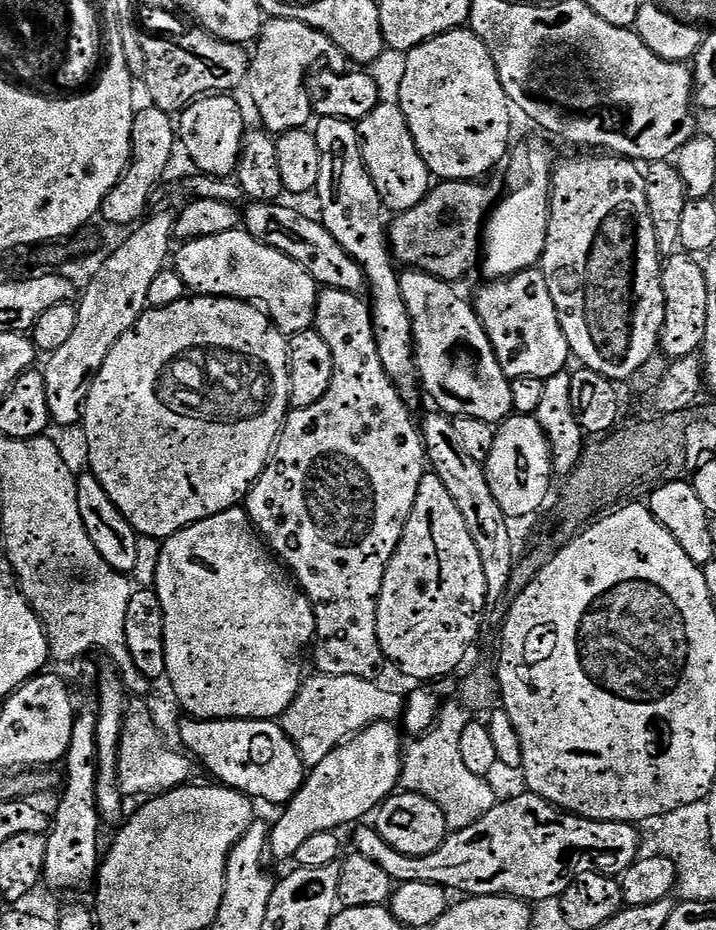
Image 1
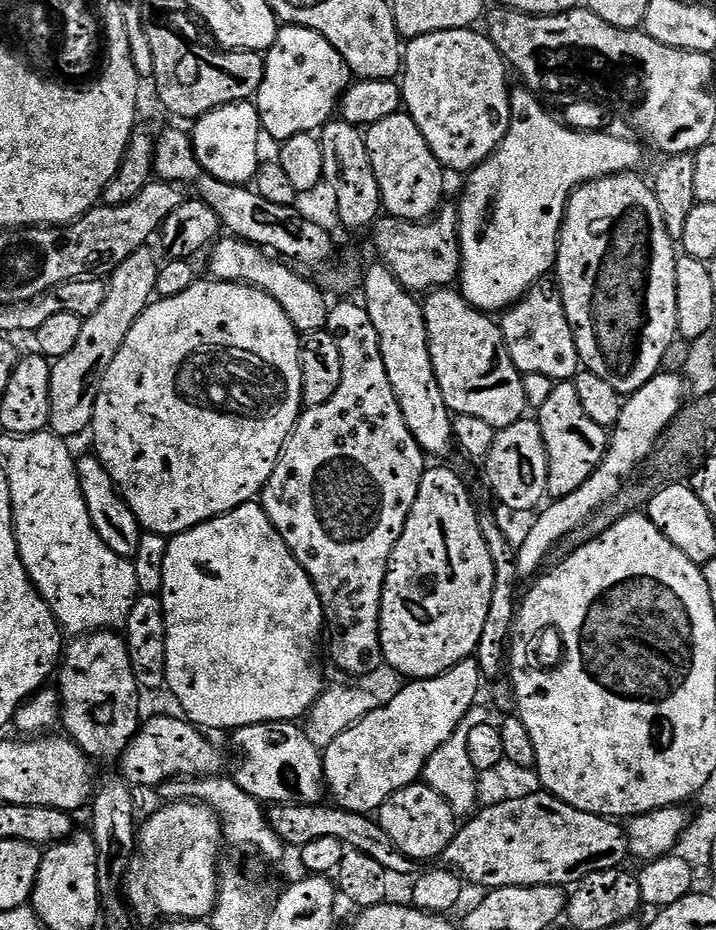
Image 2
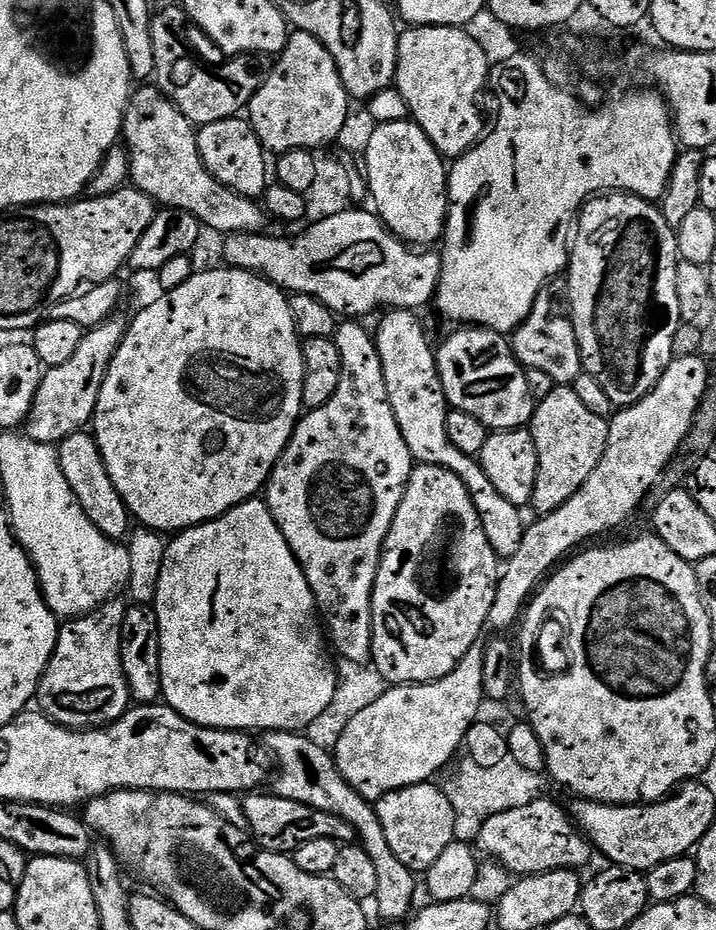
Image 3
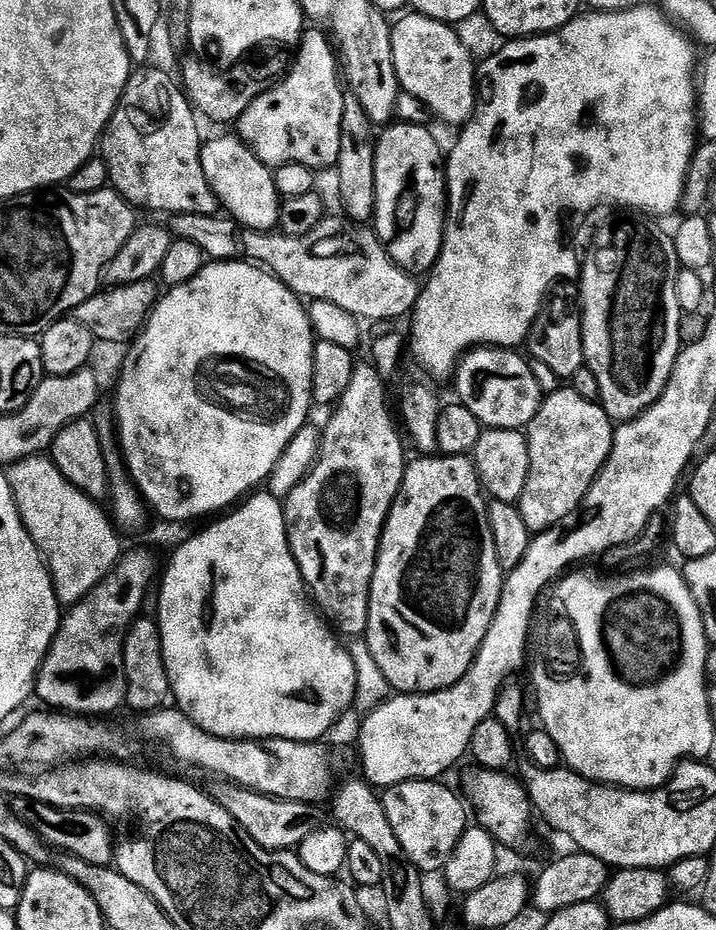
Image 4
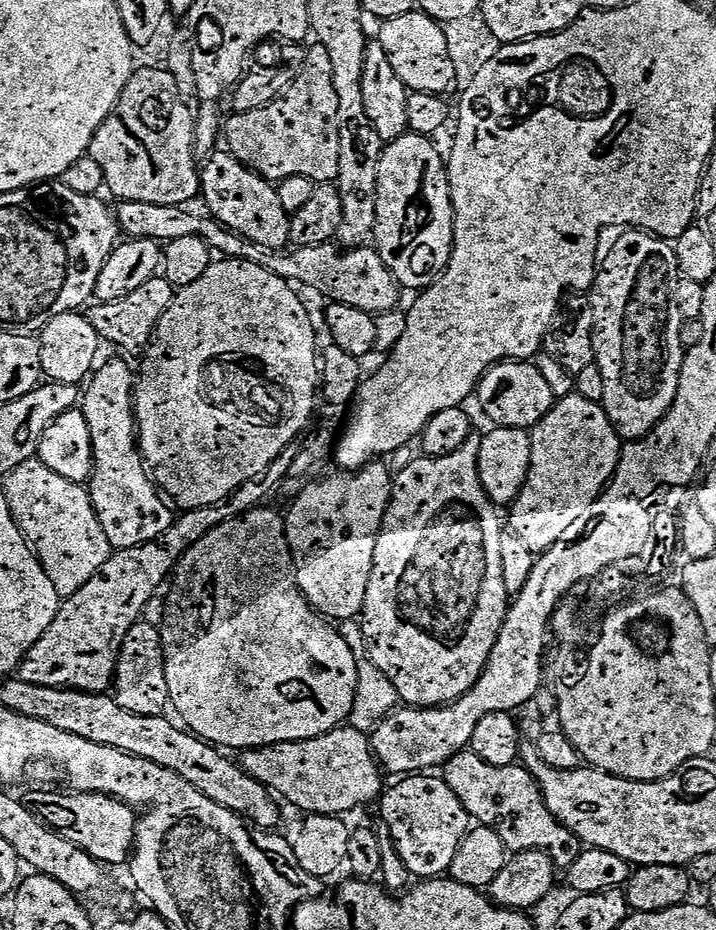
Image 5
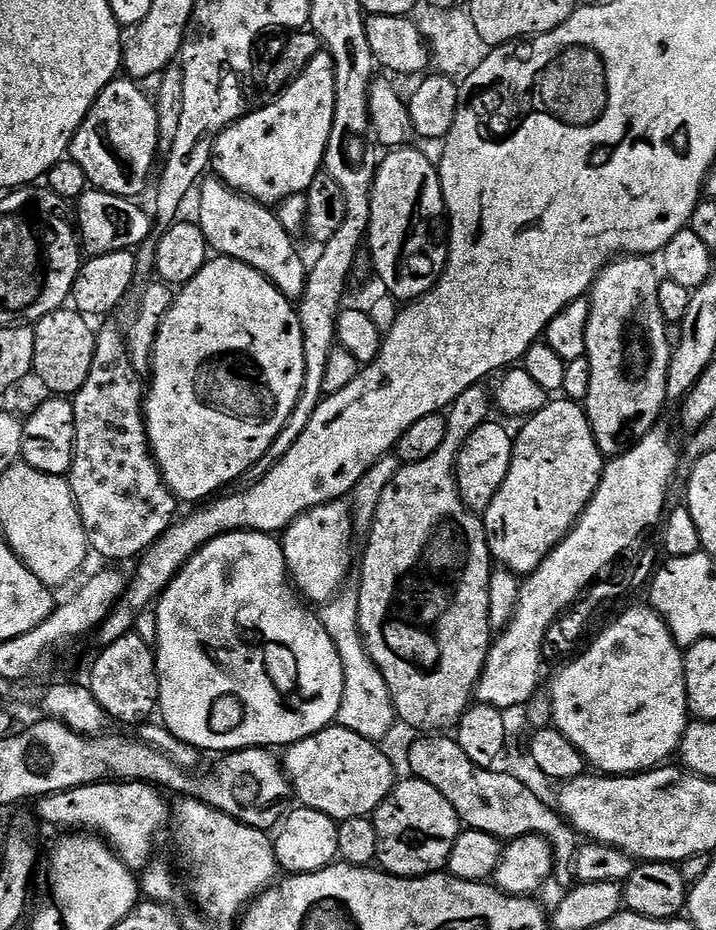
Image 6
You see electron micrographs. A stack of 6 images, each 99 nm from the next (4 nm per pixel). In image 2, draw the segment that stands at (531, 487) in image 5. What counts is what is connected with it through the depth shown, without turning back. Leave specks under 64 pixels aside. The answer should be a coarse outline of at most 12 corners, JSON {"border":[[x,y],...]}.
{"border":[[572,382],[553,387],[538,423],[548,496],[599,468],[609,433],[586,418]]}

